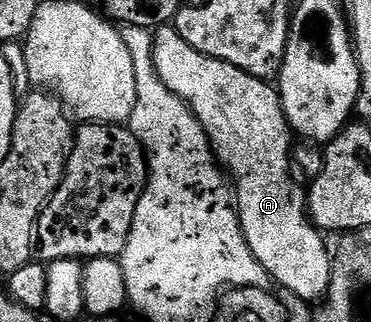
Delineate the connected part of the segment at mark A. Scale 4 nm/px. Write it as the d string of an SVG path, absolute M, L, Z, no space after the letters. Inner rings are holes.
M162 26L153 32L153 65L167 88L197 115L213 144L213 155L231 177L235 185L237 217L247 238L247 246L251 246L251 254L255 254L272 279L274 276L282 284L280 287L284 291L310 302L320 301L329 291L333 260L330 249L329 252L325 249L326 237L309 219L306 189L298 183L291 171L291 133L276 87L239 70L239 66L231 66L195 50L183 42L173 26Z

